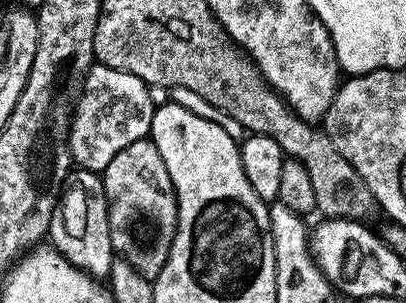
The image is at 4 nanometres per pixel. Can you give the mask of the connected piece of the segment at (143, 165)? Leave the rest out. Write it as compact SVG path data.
M149 138L135 140L135 144L127 144L111 164L103 171L105 200L109 203L109 231L113 253L122 262L126 262L144 278L156 279L157 273L167 264L167 256L171 252L171 244L177 231L177 194L171 184L171 176L163 164L163 156L155 148Z

